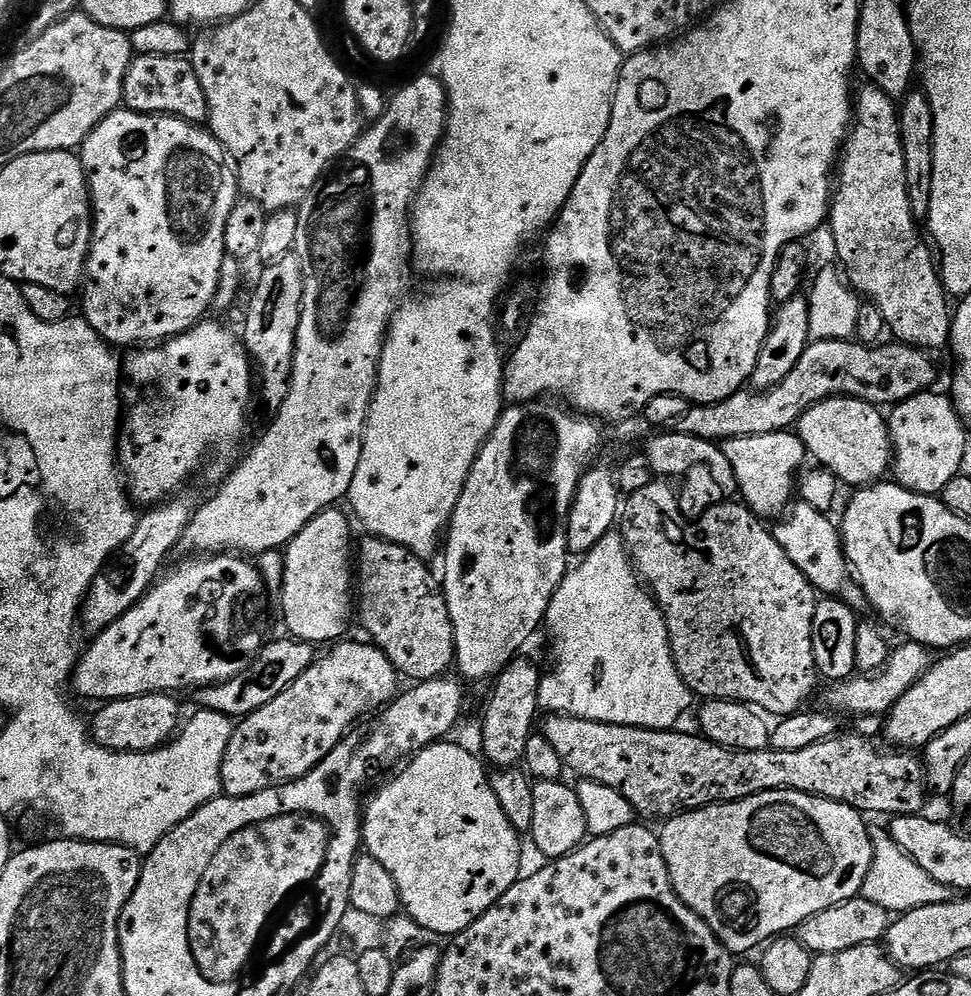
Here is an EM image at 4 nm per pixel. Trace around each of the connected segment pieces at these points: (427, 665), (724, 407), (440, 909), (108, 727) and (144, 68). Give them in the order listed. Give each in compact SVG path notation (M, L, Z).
M369 535L368 540L359 541L358 544L358 616L360 612L360 620L364 623L364 628L368 631L367 639L375 644L377 648L381 648L386 654L386 658L390 658L390 662L396 667L397 673L401 677L409 676L409 681L419 682L421 680L439 680L445 675L444 672L449 667L453 667L456 659L456 639L454 638L454 630L452 629L452 619L448 613L448 603L444 600L444 593L441 585L434 577L428 573L429 565L425 561L420 560L408 548L403 548L400 544L395 544L389 540L381 540L379 536Z
M812 340L808 349L802 354L802 358L798 358L798 366L794 366L794 370L790 370L788 377L778 386L768 388L764 392L741 390L716 404L692 404L686 410L686 414L682 414L682 418L676 420L675 431L713 442L787 432L793 426L799 425L802 414L806 410L810 410L818 402L831 400L833 396L853 396L855 400L865 400L868 404L895 406L910 399L911 396L917 396L920 392L929 391L936 380L933 353L923 348L913 348L911 344L888 343L868 347L852 340Z
M448 743L431 744L411 757L385 788L377 790L369 804L367 801L362 812L362 844L367 855L386 866L390 878L394 878L403 911L438 938L451 938L466 931L474 921L482 918L482 914L495 908L502 894L506 894L522 875L522 836L510 818L502 814L498 798L494 798L485 761L477 753L476 757L464 748Z
M153 694L107 701L101 707L104 709L90 720L90 735L95 743L111 752L154 752L165 747L177 735L180 708L175 700L170 694Z
M133 55L132 65L126 70L122 104L130 112L176 116L191 124L203 125L208 118L208 103L202 90L202 82L198 82L198 74L191 59L183 56Z

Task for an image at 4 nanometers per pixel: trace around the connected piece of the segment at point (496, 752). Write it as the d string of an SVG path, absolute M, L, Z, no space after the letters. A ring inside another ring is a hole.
M524 659L511 660L495 677L491 685L492 697L484 708L484 721L480 724L480 740L484 743L482 756L496 770L512 770L523 761L526 742L534 735L535 728L532 727L538 724L536 712L540 708L538 690L542 668L534 661Z

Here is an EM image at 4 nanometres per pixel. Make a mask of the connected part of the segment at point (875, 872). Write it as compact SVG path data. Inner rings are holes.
M887 831L872 832L872 865L864 879L863 899L882 906L890 914L909 912L911 908L927 904L941 904L950 898L950 889L934 882L918 862L914 862L892 841Z

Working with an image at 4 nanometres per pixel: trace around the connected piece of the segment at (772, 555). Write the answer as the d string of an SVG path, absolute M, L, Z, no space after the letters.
M654 482L646 486L646 490L638 490L633 496L627 497L622 504L622 515L618 520L618 532L624 541L624 547L628 549L628 555L632 558L632 567L636 569L639 579L645 585L650 586L650 591L664 615L666 630L672 647L672 657L678 666L680 676L686 682L686 686L697 697L704 700L736 700L740 704L747 704L769 717L783 718L793 716L805 707L804 704L816 692L816 659L814 658L814 646L812 645L812 627L814 626L814 610L818 603L818 593L812 587L812 583L786 558L786 550L778 546L773 538L769 525L761 517L755 516L751 508L743 503L725 502L702 514L700 520L689 522L679 510L677 489L671 488L671 483Z

